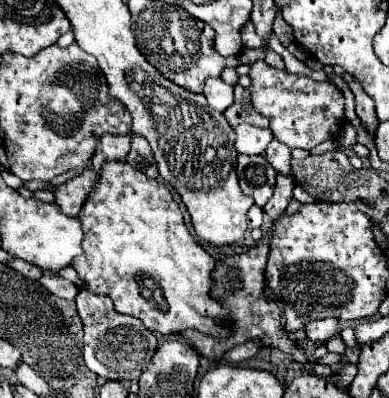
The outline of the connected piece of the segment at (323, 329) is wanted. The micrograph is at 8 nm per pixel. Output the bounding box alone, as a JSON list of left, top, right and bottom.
[306,318,338,342]

